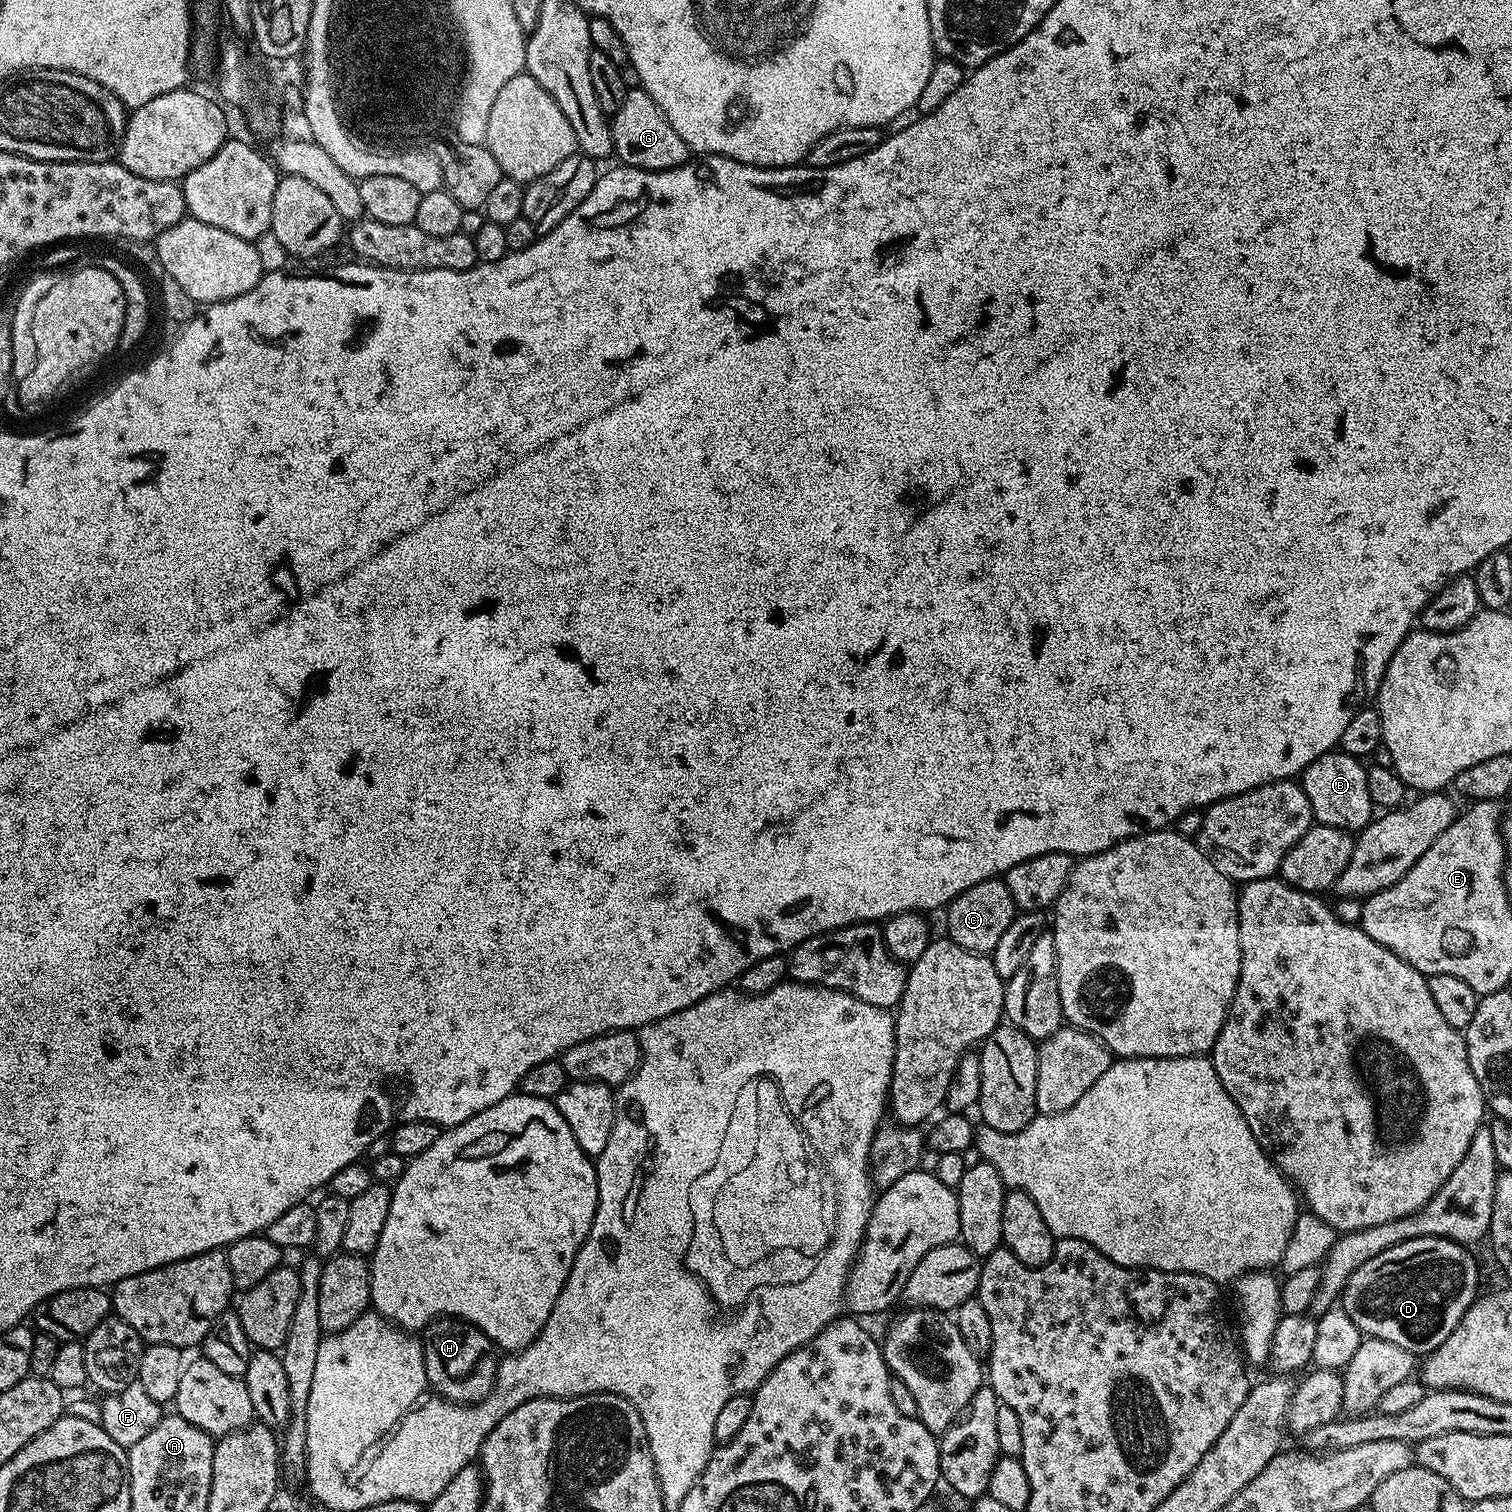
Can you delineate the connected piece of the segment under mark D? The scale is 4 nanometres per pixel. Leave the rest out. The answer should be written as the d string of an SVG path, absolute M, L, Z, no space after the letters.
M1419 1236L1413 1240L1402 1242L1398 1246L1390 1246L1390 1250L1382 1250L1370 1262L1362 1262L1354 1274L1346 1282L1342 1293L1342 1307L1350 1318L1354 1318L1354 1326L1358 1326L1365 1337L1382 1338L1382 1342L1394 1342L1394 1346L1402 1346L1402 1350L1413 1354L1432 1352L1462 1322L1466 1310L1478 1295L1476 1283L1480 1280L1480 1272L1476 1269L1476 1260L1469 1249L1453 1240L1444 1240L1441 1236Z

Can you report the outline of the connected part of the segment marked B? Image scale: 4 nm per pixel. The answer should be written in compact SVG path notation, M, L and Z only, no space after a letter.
M1333 750L1319 756L1302 773L1302 787L1306 798L1310 798L1313 821L1349 834L1360 833L1374 819L1374 805L1367 781L1368 769L1357 757L1343 750Z

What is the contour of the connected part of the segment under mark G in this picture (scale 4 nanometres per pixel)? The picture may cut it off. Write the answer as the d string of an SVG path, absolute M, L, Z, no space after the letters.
M633 87L626 94L626 102L611 117L612 147L614 156L621 165L629 168L641 168L647 172L665 172L687 164L690 150L686 142L674 130L671 122L664 117L664 111L654 102L654 98L643 88Z

